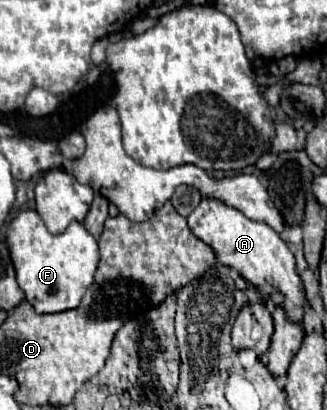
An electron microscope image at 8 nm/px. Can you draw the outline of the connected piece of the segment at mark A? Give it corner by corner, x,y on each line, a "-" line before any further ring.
201,199
201,203
193,209
193,213
187,217
189,229
213,247
217,261
221,265
227,265
235,269
249,285
255,285
261,293
273,295
279,293
285,299
279,303
291,323
303,325
303,305
307,303
303,281
295,267
295,257
289,251
287,243
275,233
267,223
259,223
253,219
247,219
241,211
227,207
225,203
217,199

